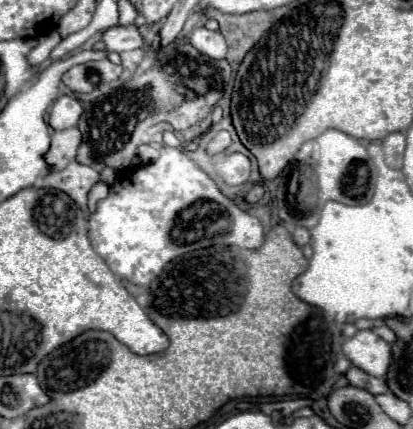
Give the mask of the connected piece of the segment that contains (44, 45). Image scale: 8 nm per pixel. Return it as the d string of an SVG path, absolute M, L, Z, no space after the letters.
M53 30L39 38L36 49L28 55L32 65L40 65L50 57L51 51L59 44L61 38L57 31Z

